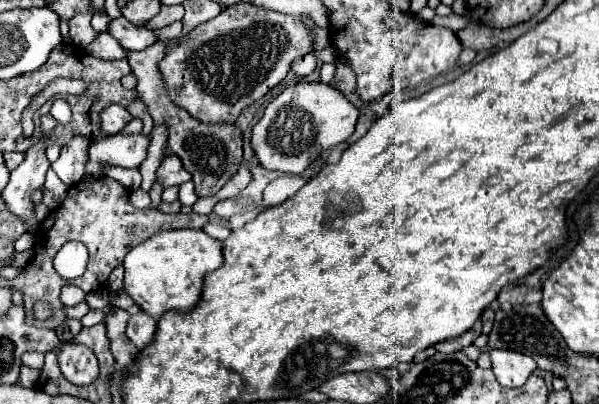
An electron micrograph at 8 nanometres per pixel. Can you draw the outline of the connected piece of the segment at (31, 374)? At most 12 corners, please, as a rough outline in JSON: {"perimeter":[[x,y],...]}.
{"perimeter":[[22,365],[17,383],[32,388],[40,370]]}

